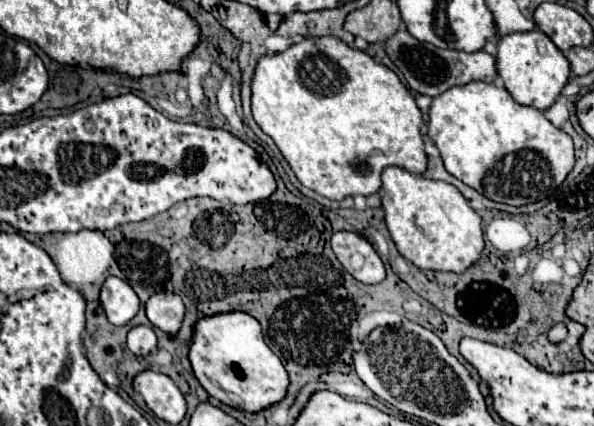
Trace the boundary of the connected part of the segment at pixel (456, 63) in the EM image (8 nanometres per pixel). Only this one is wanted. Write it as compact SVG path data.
M401 26L391 38L385 40L385 52L403 74L409 88L431 98L443 94L447 88L453 88L453 86L463 86L473 80L493 82L497 78L497 66L491 54L483 50L475 54L467 54L463 50L443 50L443 48L431 46L429 42L419 42L407 32L405 26Z

